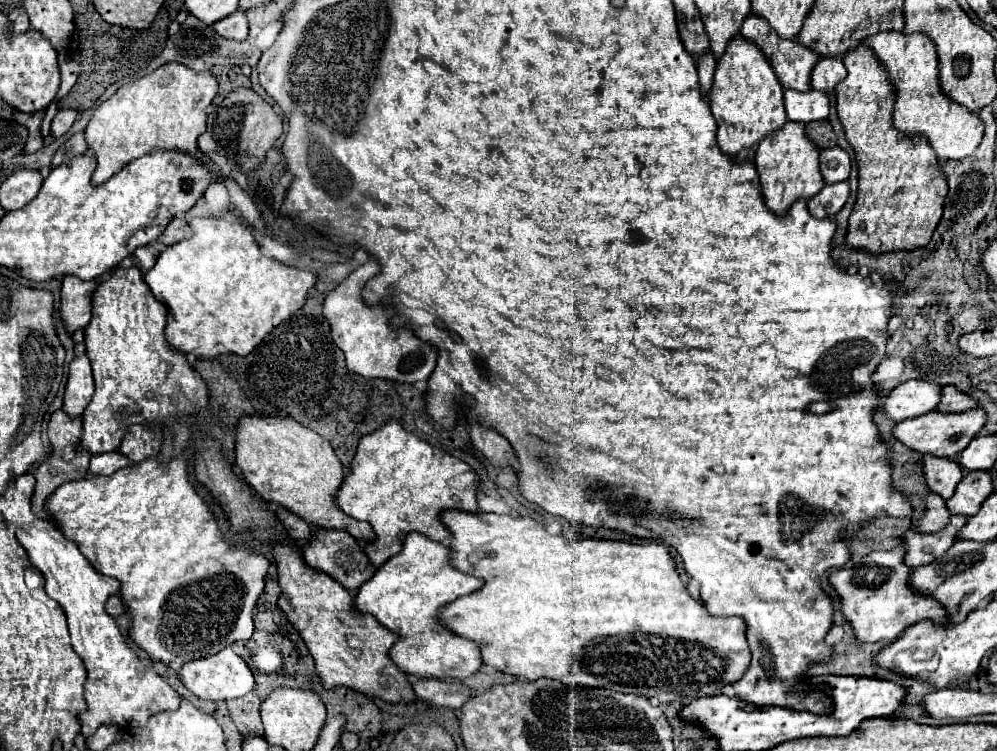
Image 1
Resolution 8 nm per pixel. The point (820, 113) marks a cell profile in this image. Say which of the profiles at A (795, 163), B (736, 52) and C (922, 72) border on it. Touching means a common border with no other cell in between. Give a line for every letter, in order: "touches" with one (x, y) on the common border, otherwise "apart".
A: touches (796, 121)
B: touches (783, 105)
C: apart

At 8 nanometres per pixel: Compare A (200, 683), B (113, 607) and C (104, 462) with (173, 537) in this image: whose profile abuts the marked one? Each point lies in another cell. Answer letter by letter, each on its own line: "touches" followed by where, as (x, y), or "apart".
A: touches (207, 656)
B: touches (123, 601)
C: touches (114, 471)

